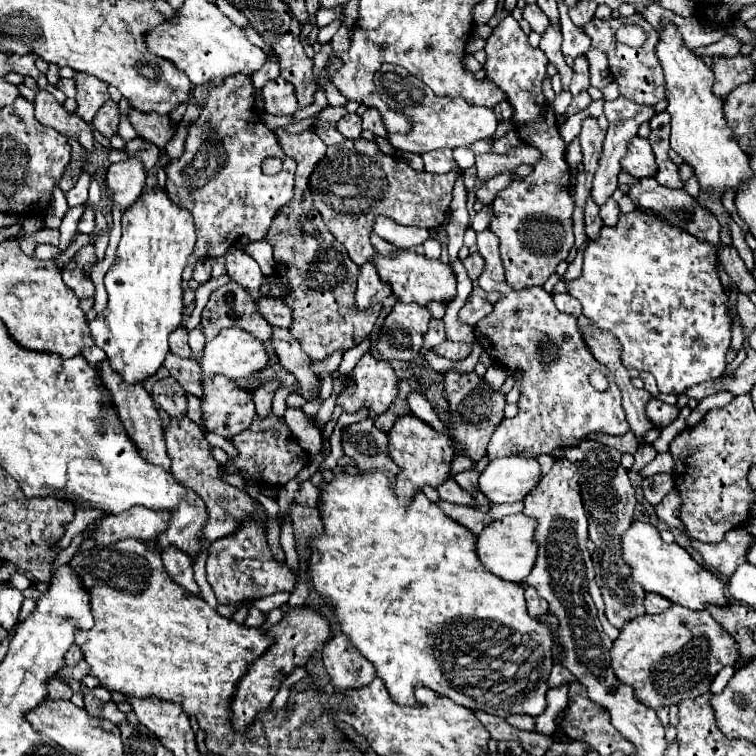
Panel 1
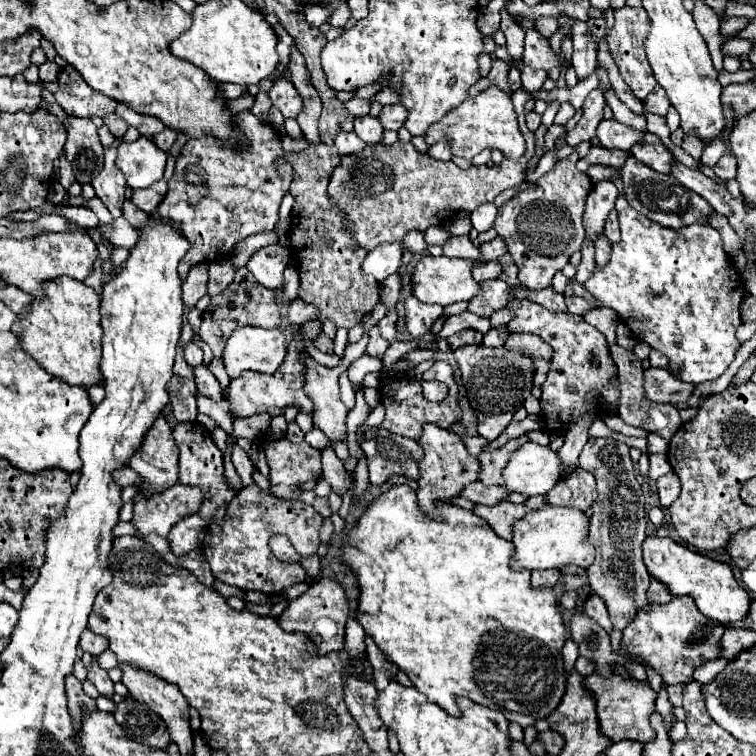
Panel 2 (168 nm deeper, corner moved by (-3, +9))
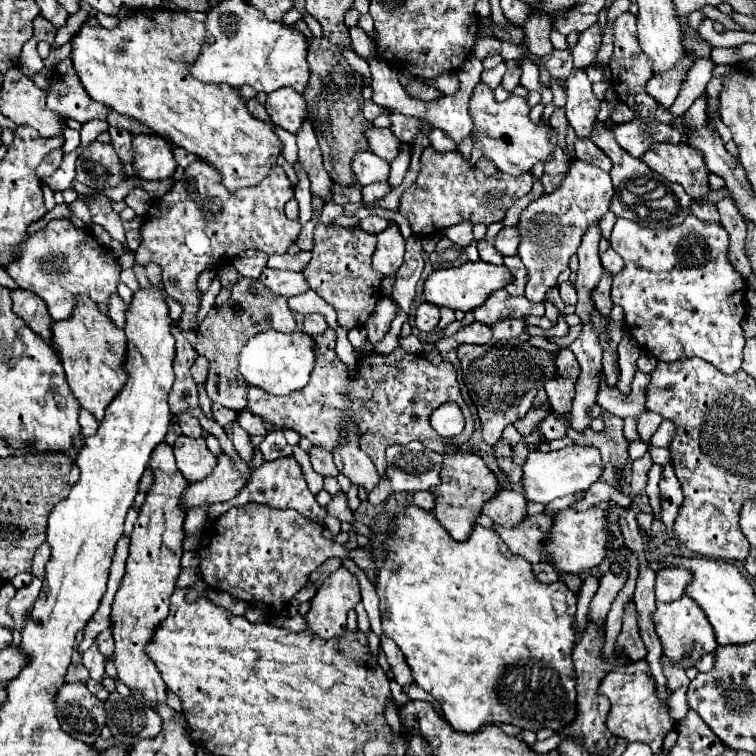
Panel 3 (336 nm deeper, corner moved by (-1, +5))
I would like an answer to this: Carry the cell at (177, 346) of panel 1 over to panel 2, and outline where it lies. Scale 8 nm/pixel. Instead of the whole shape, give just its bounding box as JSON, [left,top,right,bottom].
[184,342,202,366]

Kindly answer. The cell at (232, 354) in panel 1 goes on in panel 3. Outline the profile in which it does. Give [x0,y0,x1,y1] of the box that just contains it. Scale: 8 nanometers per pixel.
[240,330,316,396]

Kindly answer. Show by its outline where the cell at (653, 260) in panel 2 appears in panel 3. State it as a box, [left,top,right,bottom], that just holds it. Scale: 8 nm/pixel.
[610,214,746,374]

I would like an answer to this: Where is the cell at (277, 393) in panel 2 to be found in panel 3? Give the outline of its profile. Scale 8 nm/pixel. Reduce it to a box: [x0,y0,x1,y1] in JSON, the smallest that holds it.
[248,328,474,478]

